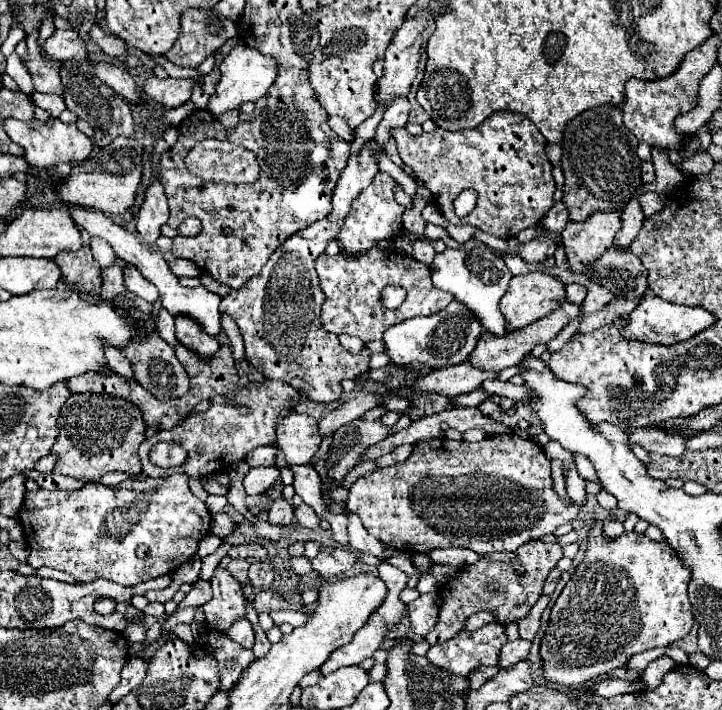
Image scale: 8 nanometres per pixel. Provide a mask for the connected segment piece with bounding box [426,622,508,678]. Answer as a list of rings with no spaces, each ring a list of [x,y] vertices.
[[[490,622],[474,632],[460,632],[458,636],[454,636],[444,644],[430,646],[430,650],[426,652],[426,658],[430,660],[430,664],[450,674],[460,674],[462,678],[466,678],[474,670],[474,666],[500,666],[500,650],[506,642],[508,642],[506,628],[500,626],[498,622]]]

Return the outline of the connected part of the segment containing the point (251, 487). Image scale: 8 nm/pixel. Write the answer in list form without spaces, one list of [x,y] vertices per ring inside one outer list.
[[[276,466],[272,468],[250,468],[250,472],[244,478],[244,488],[248,496],[256,496],[266,492],[274,482],[280,480],[280,470]]]

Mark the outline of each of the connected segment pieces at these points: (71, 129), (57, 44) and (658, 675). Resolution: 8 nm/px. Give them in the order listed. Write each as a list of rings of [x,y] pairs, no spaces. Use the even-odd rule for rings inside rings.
[[[8,118],[4,120],[4,130],[18,146],[24,148],[24,158],[34,168],[52,168],[60,162],[80,162],[86,160],[92,152],[92,140],[82,134],[76,124],[64,124],[60,118],[50,118],[46,122],[36,118],[32,122]]]
[[[56,30],[44,44],[44,50],[50,58],[66,62],[66,60],[88,60],[86,42],[76,34],[76,30]]]
[[[660,656],[658,660],[650,662],[648,668],[646,668],[646,672],[644,672],[644,676],[642,676],[642,684],[644,684],[644,688],[650,690],[650,688],[658,686],[658,684],[662,682],[664,674],[666,674],[668,670],[672,670],[674,666],[676,666],[676,662],[674,662],[670,656]]]

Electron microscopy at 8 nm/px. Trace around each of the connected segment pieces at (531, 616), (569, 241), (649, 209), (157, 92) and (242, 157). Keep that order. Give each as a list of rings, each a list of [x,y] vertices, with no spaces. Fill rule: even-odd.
[[[542,596],[542,598],[534,604],[534,608],[528,612],[528,616],[518,622],[518,626],[520,626],[520,638],[534,640],[534,636],[536,636],[536,632],[538,632],[538,628],[540,628],[540,616],[542,616],[544,608],[548,606],[548,600],[550,600],[548,596]]]
[[[622,210],[596,212],[584,222],[568,222],[562,232],[564,250],[572,272],[584,272],[600,254],[614,244],[616,234],[622,228]]]
[[[642,194],[640,196],[640,206],[642,206],[642,212],[644,216],[652,216],[656,212],[660,212],[664,208],[664,196],[660,194]]]
[[[150,76],[146,78],[144,86],[142,86],[142,92],[168,106],[168,108],[176,108],[180,104],[184,104],[188,98],[190,98],[190,90],[192,90],[192,82],[190,80],[174,80],[174,78],[156,78],[156,76]]]
[[[202,140],[188,152],[184,162],[204,182],[252,184],[260,180],[256,154],[232,142]]]

